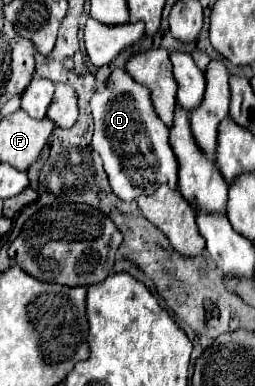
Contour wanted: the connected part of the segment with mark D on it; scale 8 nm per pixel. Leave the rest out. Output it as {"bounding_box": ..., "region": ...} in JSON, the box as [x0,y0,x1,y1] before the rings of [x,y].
{"bounding_box":[91,69,179,203],"region":[[[115,69],[105,87],[93,95],[91,109],[95,119],[91,147],[101,155],[111,191],[121,201],[129,203],[141,195],[151,195],[159,185],[177,189],[179,163],[169,143],[169,129],[157,119],[145,87],[133,83],[125,69]]]}

